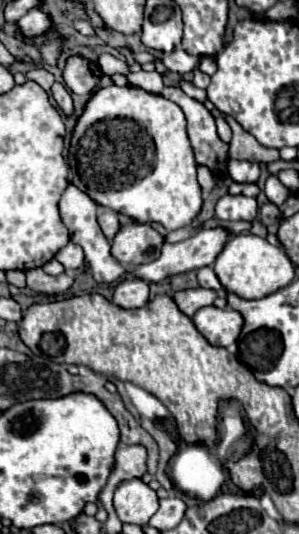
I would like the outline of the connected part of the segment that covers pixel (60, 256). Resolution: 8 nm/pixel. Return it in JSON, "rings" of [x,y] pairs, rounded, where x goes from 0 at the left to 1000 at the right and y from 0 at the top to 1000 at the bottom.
{"rings":[[[227,453],[181,483],[187,483],[221,506],[268,506],[268,498],[288,494],[281,468],[268,468],[268,461],[254,461],[247,453]]]}

